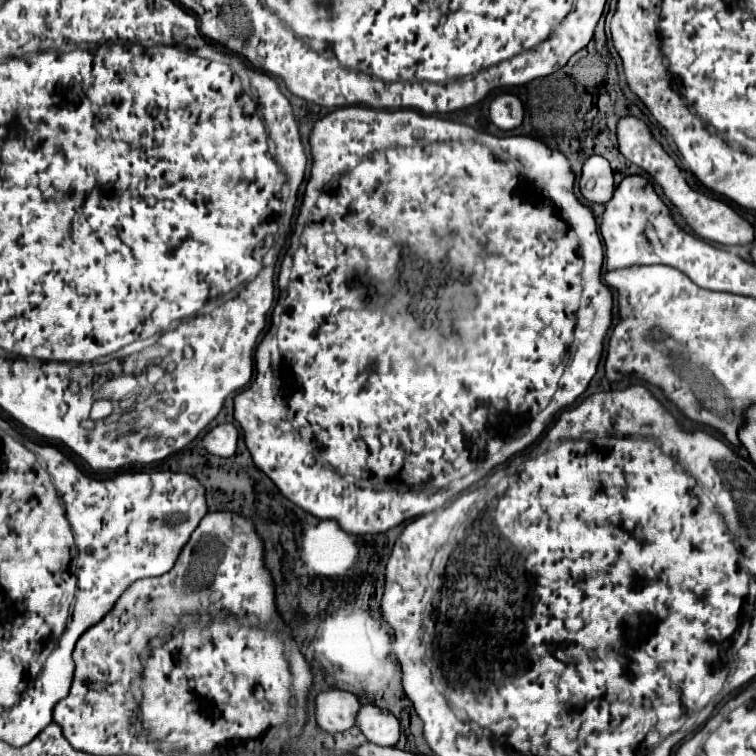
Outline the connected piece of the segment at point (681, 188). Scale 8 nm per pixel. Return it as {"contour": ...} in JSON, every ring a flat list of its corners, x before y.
{"contour":[[626,116,618,120,616,126,616,136,618,136,618,148,620,152,636,166,640,166,642,170,646,170,664,190,664,194,670,198,670,202,680,210,680,214,686,218,686,222,692,226,692,230,710,242,718,242,724,246,734,246,734,244,752,244,754,242,754,226,750,222,746,222,740,214,736,214,736,210,716,198,708,198,702,192,696,192,688,186,688,182,682,176,682,170,676,166,676,162,666,154,666,150,662,148,662,144,652,136,650,128,634,118,634,116]]}

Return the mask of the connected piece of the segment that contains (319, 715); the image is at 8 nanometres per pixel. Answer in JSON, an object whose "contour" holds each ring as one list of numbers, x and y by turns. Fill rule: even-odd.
{"contour":[[328,690,316,698,316,720,326,732,346,732,356,724,360,708,358,696,344,690]]}

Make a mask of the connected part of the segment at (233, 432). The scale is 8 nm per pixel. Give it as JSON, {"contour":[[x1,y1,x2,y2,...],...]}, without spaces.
{"contour":[[218,424,202,438,204,448,220,458,230,458,236,452,236,442,238,430,234,428,234,424]]}

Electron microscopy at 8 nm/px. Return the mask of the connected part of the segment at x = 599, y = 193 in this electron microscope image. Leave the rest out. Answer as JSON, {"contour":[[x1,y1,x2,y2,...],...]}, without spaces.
{"contour":[[590,156,582,168,580,192,588,202,606,204,614,192,614,176,606,158]]}

